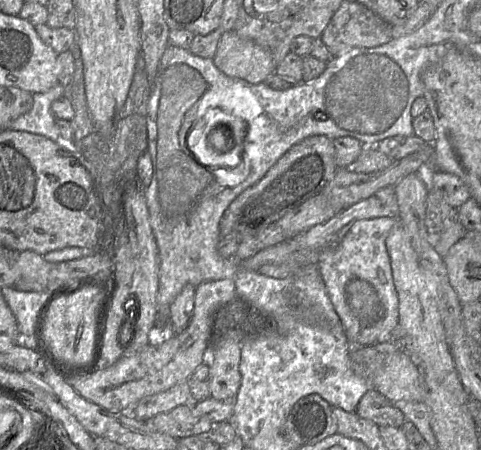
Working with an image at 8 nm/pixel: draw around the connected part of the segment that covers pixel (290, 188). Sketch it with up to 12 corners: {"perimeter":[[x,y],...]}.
{"perimeter":[[333,139],[294,144],[228,206],[221,236],[286,240],[277,221],[340,168]]}

